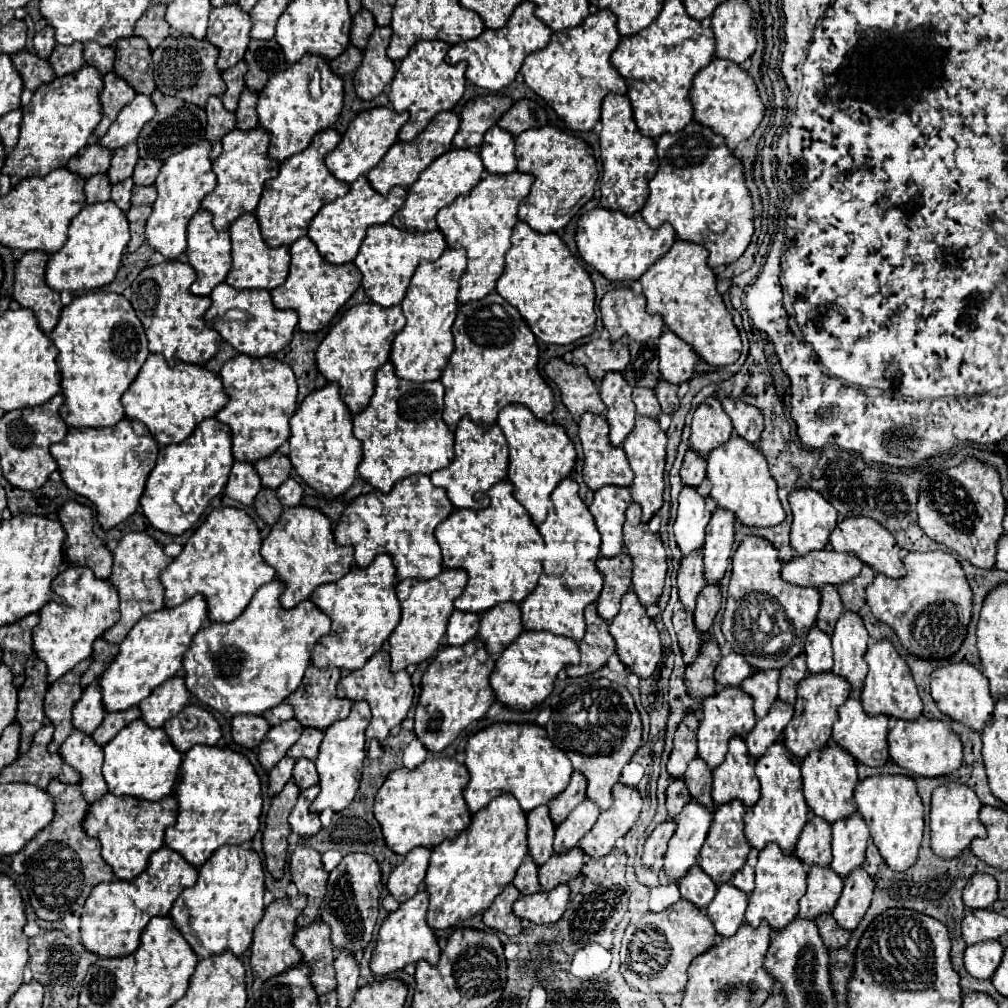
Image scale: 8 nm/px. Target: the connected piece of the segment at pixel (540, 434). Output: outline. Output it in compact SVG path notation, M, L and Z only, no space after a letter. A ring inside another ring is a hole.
M513 405L505 407L499 413L497 425L501 427L507 447L509 447L509 483L513 485L515 499L527 509L531 521L535 525L543 523L547 517L547 511L551 507L551 493L563 481L569 477L573 465L575 465L575 447L571 439L565 435L563 427L549 425L545 421L539 421L533 417L533 413L527 407Z

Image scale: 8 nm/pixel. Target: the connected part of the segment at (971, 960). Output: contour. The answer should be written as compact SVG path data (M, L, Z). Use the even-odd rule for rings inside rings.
M999 941L979 943L977 947L967 947L965 969L975 979L991 979L1003 957L1003 945Z

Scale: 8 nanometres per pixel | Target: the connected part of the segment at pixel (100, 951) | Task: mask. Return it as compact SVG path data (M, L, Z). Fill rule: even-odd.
M167 847L155 851L149 859L149 867L133 881L111 881L111 883L99 883L89 899L85 901L83 915L81 915L81 943L87 951L93 951L99 957L125 957L131 955L139 947L139 937L145 925L151 921L151 917L163 917L171 911L173 901L181 895L185 887L193 887L197 881L197 869L189 867L177 851L169 851Z

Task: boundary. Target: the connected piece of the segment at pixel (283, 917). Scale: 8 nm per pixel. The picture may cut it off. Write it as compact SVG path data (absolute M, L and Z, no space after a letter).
M297 895L297 897L291 897L291 899L287 897L287 899L281 899L281 901L273 901L265 909L261 921L257 923L257 929L253 933L253 943L251 943L249 965L251 965L251 971L253 971L255 979L267 981L275 975L285 973L289 967L293 967L301 961L301 955L297 955L297 951L293 951L293 935L297 931L295 919L305 909L305 903L307 903L305 895Z

